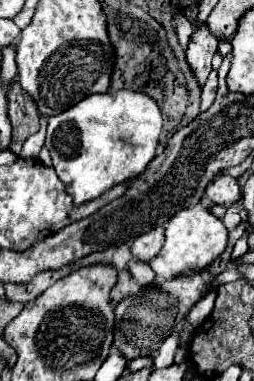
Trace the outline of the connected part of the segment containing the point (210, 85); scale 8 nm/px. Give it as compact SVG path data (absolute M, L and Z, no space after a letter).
M212 70L203 87L200 103L201 112L206 111L210 107L210 105L212 105L212 103L214 102L217 87L218 87L218 72Z

